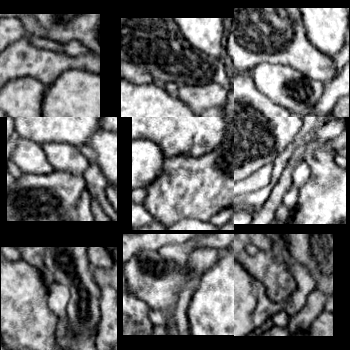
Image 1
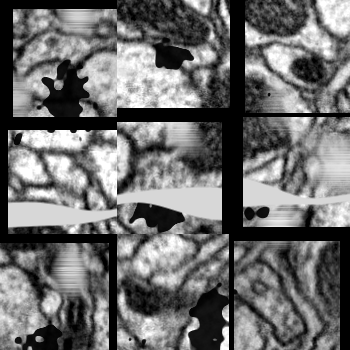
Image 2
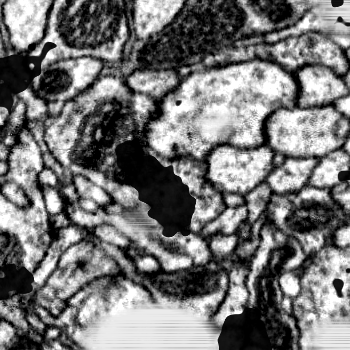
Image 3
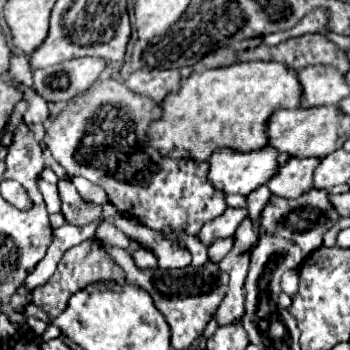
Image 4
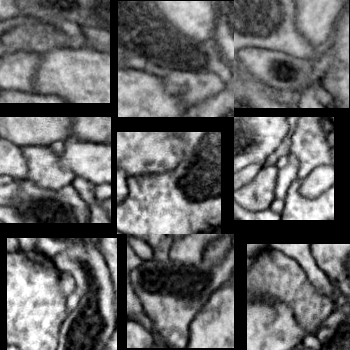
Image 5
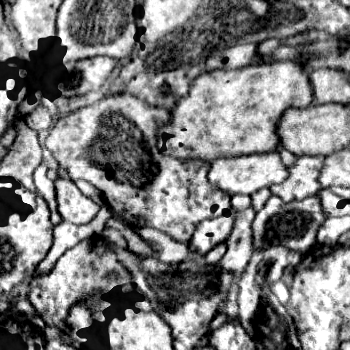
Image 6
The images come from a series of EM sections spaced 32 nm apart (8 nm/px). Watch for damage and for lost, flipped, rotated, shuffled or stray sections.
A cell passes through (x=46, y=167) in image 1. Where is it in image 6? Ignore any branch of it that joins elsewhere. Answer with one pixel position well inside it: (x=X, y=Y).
(x=345, y=168)

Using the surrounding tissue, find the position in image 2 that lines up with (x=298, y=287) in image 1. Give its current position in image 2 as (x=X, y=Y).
(x=306, y=330)

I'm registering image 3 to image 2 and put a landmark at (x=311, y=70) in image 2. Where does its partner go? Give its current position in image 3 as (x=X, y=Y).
(x=49, y=82)

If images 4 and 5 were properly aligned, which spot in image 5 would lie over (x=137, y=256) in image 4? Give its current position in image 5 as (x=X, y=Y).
(x=222, y=253)

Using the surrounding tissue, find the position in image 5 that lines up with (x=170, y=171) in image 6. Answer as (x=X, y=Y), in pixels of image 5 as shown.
(x=166, y=186)

